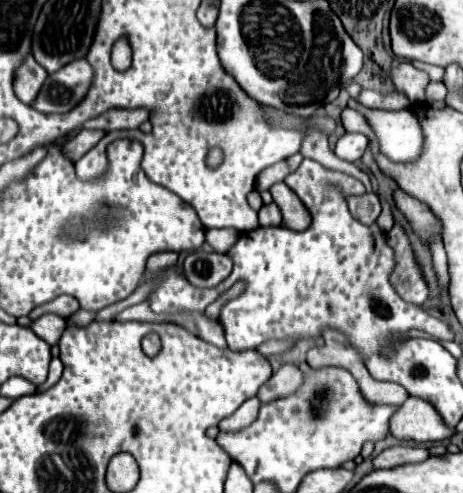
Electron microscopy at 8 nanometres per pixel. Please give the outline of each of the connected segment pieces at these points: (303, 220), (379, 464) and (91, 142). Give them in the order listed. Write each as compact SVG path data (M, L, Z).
M286 183L272 185L270 193L272 193L274 203L282 211L282 225L294 231L304 231L304 227L308 227L310 223L310 215L308 215L306 205L298 199L298 195L290 191Z
M396 445L390 449L384 449L378 457L374 457L374 469L392 469L406 463L422 463L430 457L428 449L424 447L406 447Z
M82 129L74 139L70 139L68 143L64 143L60 147L60 151L64 153L66 159L70 159L72 163L76 163L84 153L88 153L106 133L104 131L90 131L90 129Z

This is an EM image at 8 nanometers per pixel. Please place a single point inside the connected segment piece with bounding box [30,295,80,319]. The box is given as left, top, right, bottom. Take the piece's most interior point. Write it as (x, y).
(64, 305)

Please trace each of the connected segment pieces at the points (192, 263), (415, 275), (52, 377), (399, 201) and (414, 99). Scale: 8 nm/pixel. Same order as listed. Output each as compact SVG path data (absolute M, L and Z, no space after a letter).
M196 249L184 259L184 275L186 279L200 289L218 287L232 271L232 261L216 251Z
M394 223L392 231L388 233L388 245L392 245L396 253L396 269L392 273L392 285L404 301L422 305L428 299L428 283L422 275L420 263L416 261L414 249L410 245L408 235L404 233L400 223Z
M54 357L52 359L52 363L50 363L50 373L48 373L48 379L38 387L38 389L42 389L42 391L46 391L46 389L50 389L58 379L60 379L60 375L62 375L62 361L58 359L58 357Z
M398 189L394 193L394 201L396 201L396 207L406 215L406 219L412 223L412 229L424 239L428 241L428 237L432 233L440 233L440 221L436 217L432 217L430 209L420 203L416 197L404 193L402 189Z
M400 63L396 65L396 71L392 71L392 81L396 83L396 89L410 99L410 105L426 101L426 87L430 83L426 71L416 69L412 63Z

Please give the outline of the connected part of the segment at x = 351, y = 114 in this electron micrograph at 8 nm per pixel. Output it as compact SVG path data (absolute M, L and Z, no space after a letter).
M346 107L342 111L342 125L344 125L346 131L358 131L358 133L364 133L372 139L372 131L368 131L368 125L364 123L364 117L350 107Z

